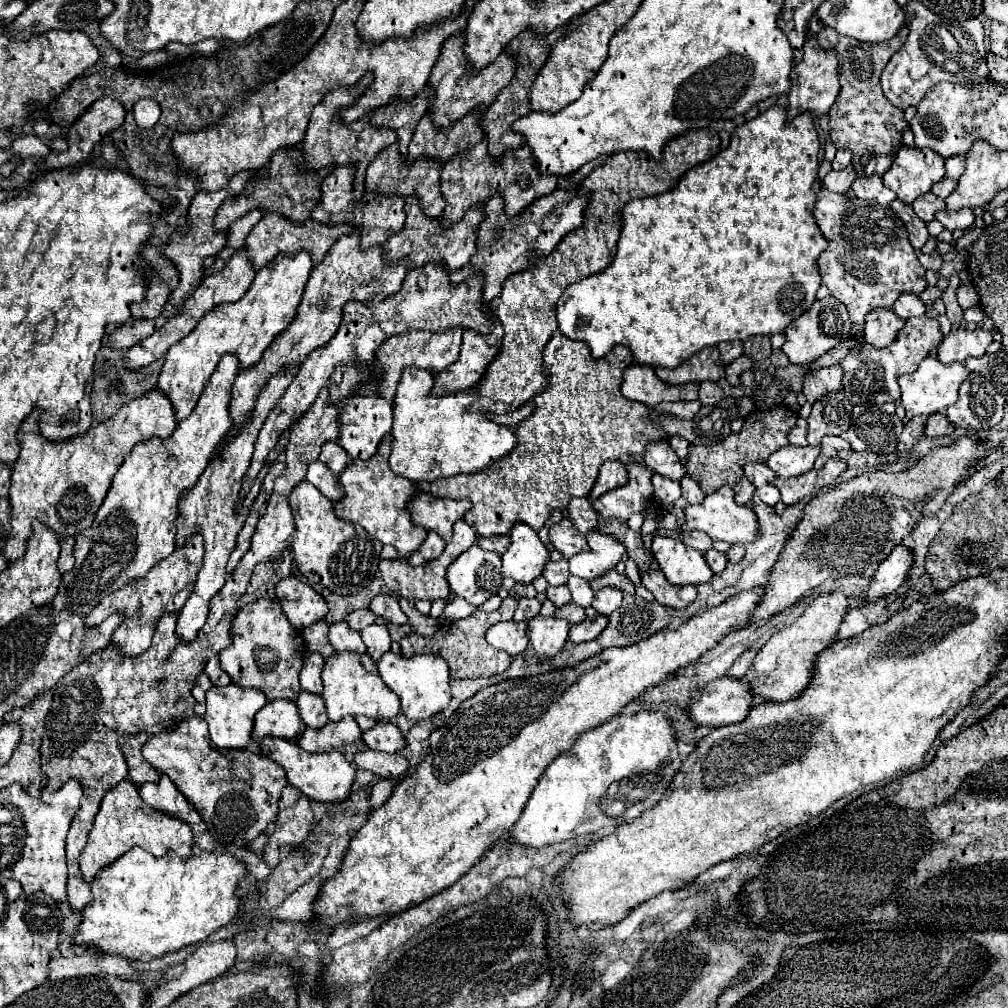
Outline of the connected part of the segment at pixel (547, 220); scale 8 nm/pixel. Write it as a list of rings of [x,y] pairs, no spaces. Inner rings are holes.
[[[556,189],[548,197],[540,197],[538,201],[534,201],[528,209],[518,213],[514,219],[506,217],[504,205],[502,205],[504,201],[500,201],[498,195],[494,195],[492,199],[486,201],[486,205],[484,205],[486,217],[480,223],[478,241],[476,241],[478,249],[476,249],[476,255],[472,257],[472,261],[474,261],[472,271],[484,275],[484,283],[482,283],[482,301],[484,303],[490,303],[494,297],[498,297],[502,293],[502,283],[506,281],[508,275],[530,267],[532,255],[546,257],[562,241],[564,233],[572,231],[574,227],[578,227],[582,223],[588,199],[586,199],[586,195],[578,197],[576,193],[578,193],[578,189],[572,189],[572,191]]]

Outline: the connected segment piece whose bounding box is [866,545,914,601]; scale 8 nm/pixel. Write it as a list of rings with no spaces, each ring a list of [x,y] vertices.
[[[896,545],[892,553],[880,563],[878,571],[872,577],[872,583],[866,591],[868,601],[876,601],[894,593],[908,577],[908,571],[914,563],[914,555],[906,545]]]

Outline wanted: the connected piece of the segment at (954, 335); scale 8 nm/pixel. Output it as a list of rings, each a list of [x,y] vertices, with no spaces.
[[[956,329],[948,337],[942,339],[938,345],[938,361],[942,363],[964,363],[968,357],[982,357],[986,353],[986,347],[992,343],[992,333],[984,329]]]

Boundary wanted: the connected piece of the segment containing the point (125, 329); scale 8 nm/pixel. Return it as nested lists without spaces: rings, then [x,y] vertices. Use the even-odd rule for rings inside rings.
[[[130,319],[122,327],[118,327],[108,337],[108,347],[112,349],[130,349],[138,341],[146,339],[154,333],[154,321],[152,319]]]

